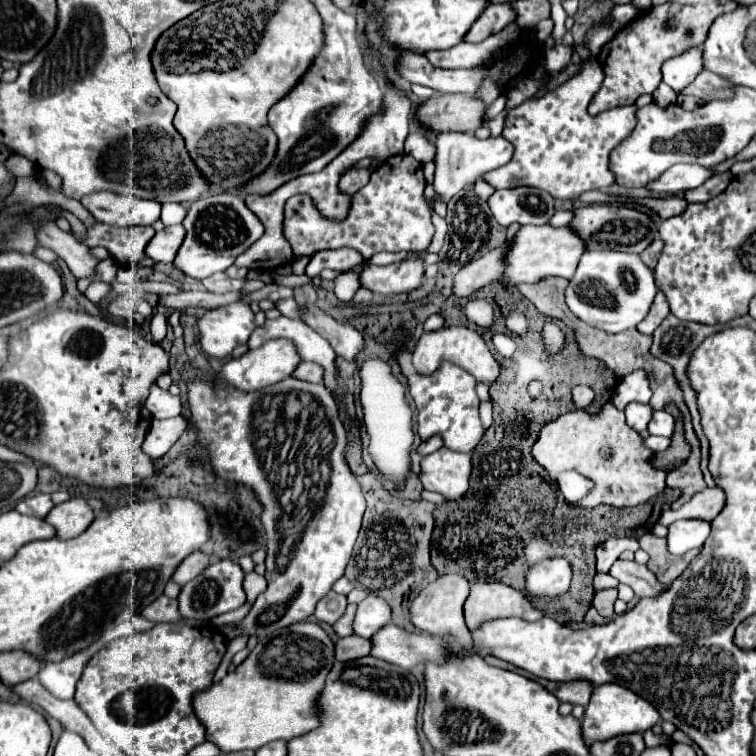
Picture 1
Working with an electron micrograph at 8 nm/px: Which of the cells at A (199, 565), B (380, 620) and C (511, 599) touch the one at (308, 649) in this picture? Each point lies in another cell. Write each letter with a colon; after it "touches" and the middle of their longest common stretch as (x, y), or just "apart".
A: apart
B: apart
C: apart

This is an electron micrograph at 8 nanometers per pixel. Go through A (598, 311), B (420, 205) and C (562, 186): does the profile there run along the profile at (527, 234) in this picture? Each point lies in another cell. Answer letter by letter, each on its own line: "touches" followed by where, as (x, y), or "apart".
A: touches (577, 265)
B: apart
C: apart

